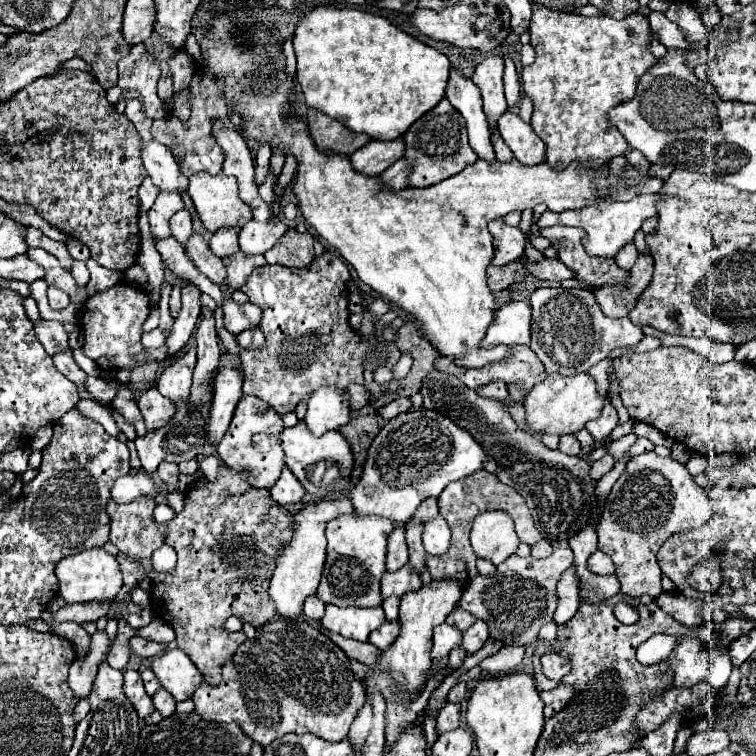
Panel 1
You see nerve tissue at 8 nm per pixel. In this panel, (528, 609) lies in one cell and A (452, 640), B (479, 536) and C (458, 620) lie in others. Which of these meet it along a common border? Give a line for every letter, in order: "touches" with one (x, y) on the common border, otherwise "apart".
A: apart
B: touches (506, 558)
C: touches (468, 611)

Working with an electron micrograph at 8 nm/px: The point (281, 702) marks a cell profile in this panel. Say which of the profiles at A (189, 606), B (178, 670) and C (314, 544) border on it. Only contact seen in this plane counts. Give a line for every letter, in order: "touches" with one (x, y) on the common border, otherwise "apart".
A: touches (223, 665)
B: touches (196, 689)
C: touches (287, 618)

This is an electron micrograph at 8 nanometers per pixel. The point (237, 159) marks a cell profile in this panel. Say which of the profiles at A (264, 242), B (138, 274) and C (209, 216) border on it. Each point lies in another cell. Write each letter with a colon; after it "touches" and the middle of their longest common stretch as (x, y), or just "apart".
A: touches (259, 221)
B: apart
C: touches (238, 193)

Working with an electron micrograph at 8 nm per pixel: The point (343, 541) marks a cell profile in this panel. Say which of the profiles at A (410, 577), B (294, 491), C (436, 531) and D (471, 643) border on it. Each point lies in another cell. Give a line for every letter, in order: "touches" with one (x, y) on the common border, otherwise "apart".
A: touches (379, 586)
B: apart
C: apart
D: apart

